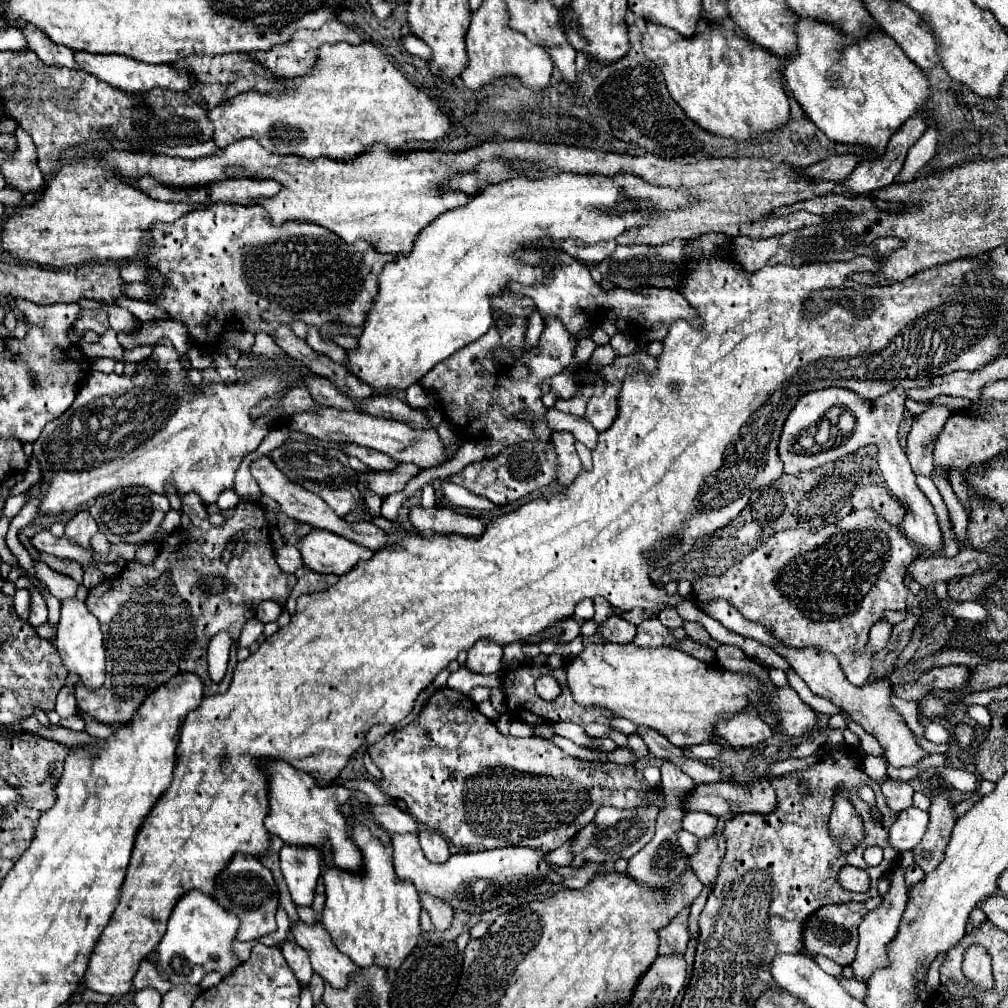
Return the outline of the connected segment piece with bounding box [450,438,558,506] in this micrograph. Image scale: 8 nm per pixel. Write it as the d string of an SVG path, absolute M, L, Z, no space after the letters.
M550 438L546 442L528 440L528 442L508 446L502 452L498 452L496 456L468 464L464 470L450 476L450 480L464 486L472 494L494 502L496 506L502 506L502 504L522 498L528 492L538 490L540 486L550 484L556 478L556 474L558 474L558 454L556 454L556 446Z

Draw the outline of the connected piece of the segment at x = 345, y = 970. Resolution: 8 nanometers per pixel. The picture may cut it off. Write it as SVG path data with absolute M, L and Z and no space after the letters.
M296 920L292 924L292 934L294 940L308 952L314 972L318 972L334 988L344 988L348 976L358 970L358 966L334 946L322 922L306 924L302 920Z

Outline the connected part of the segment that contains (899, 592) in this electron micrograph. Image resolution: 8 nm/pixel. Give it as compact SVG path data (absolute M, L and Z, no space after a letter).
M856 510L820 530L774 534L724 574L694 580L692 596L698 606L724 598L744 618L764 624L786 648L814 648L838 656L846 678L854 686L864 686L872 654L852 656L852 650L864 650L868 632L884 610L906 608L904 568L916 556L920 548L908 544L900 528L880 520L876 512Z

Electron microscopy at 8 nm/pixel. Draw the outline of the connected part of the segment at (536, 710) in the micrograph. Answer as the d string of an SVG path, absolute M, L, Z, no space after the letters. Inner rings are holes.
M524 664L522 668L512 668L512 672L506 672L502 676L502 686L504 686L504 696L506 696L506 706L508 706L508 712L512 719L524 720L525 723L538 726L550 722L574 722L574 724L590 724L590 722L602 722L602 724L608 724L608 720L612 718L610 712L604 712L604 708L580 708L576 706L576 702L572 700L570 692L568 692L568 686L564 684L564 668L560 670L552 670L548 668L546 664L544 666L528 666ZM540 676L554 676L560 684L560 696L552 702L546 702L542 700L536 690L534 690L534 682L540 678Z

